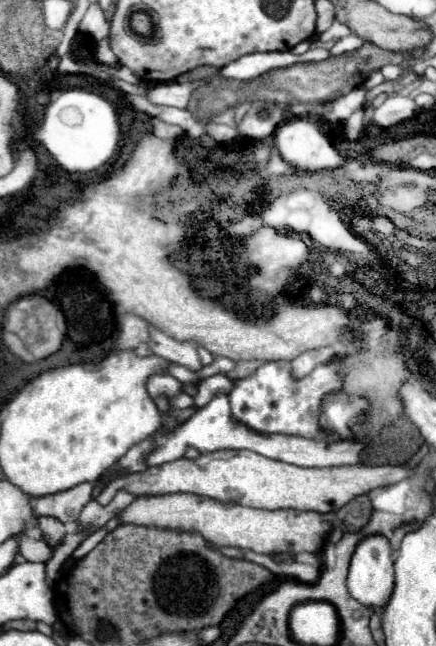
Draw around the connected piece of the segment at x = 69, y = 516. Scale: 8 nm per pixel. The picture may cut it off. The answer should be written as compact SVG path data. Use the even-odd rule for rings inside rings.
M81 483L73 489L45 495L45 497L31 497L35 517L55 517L61 523L77 521L81 509L93 499L93 487L97 483Z

